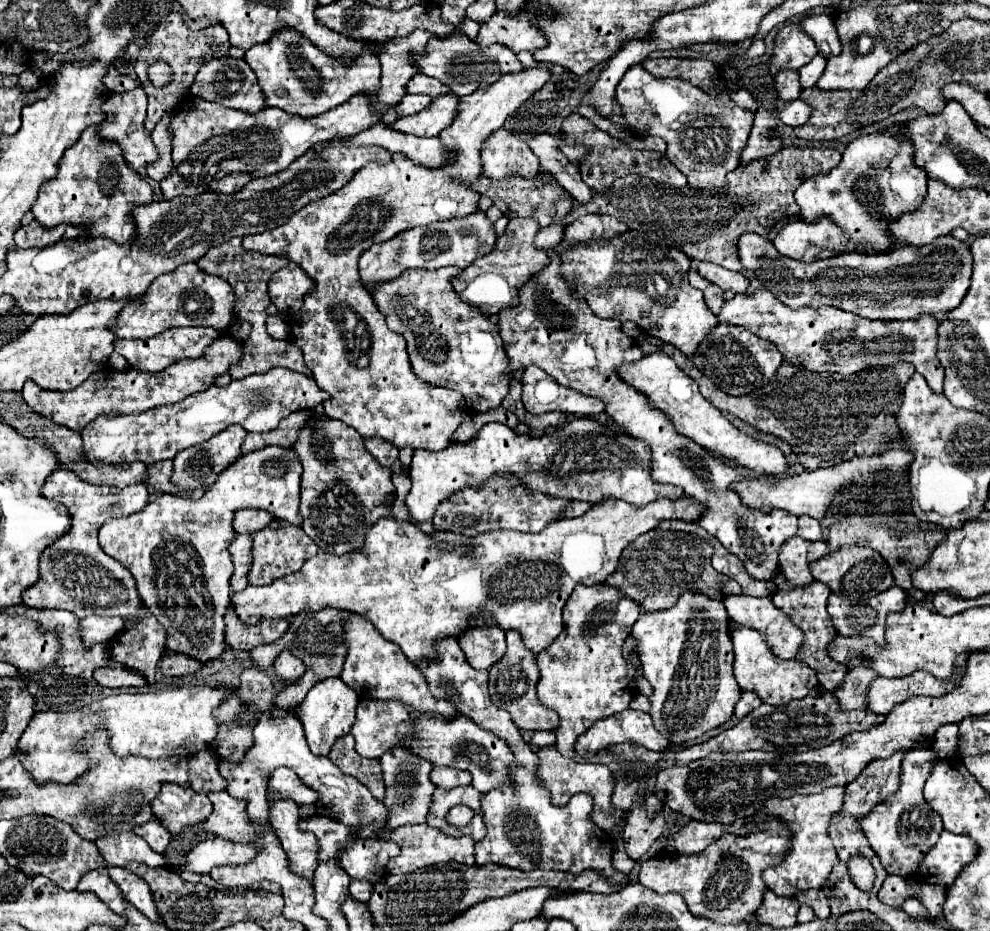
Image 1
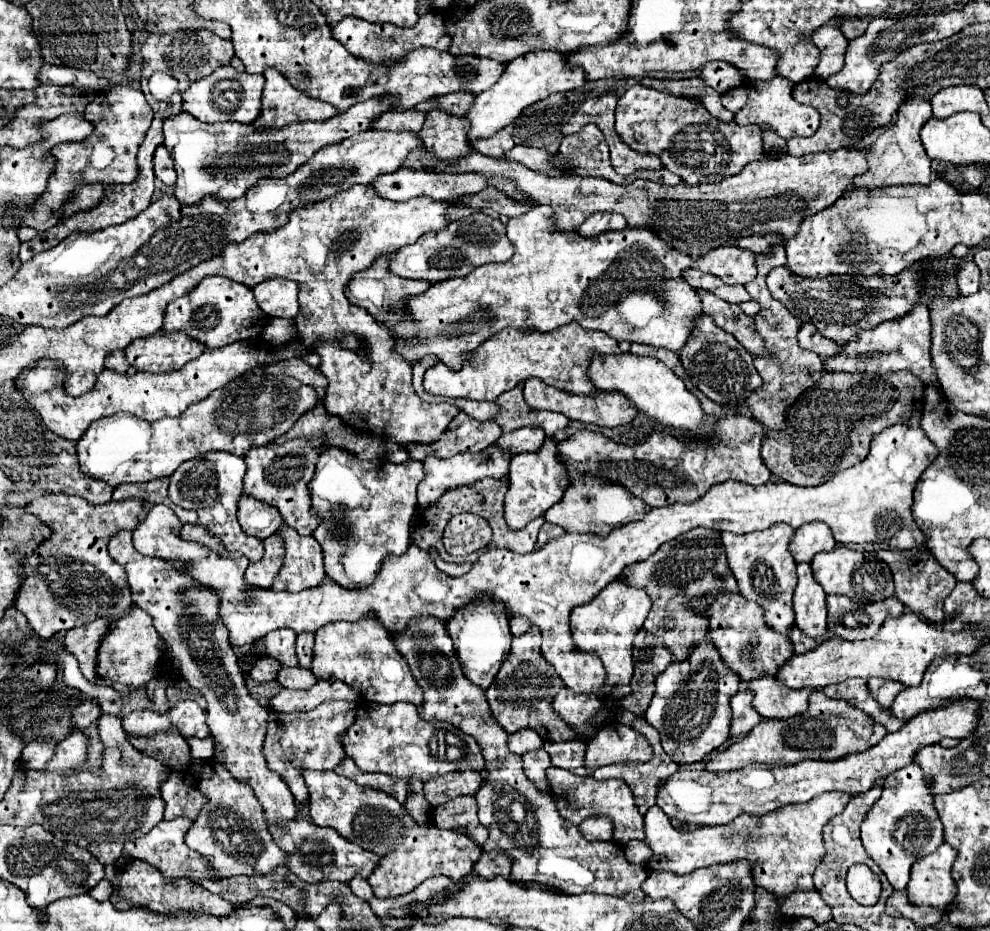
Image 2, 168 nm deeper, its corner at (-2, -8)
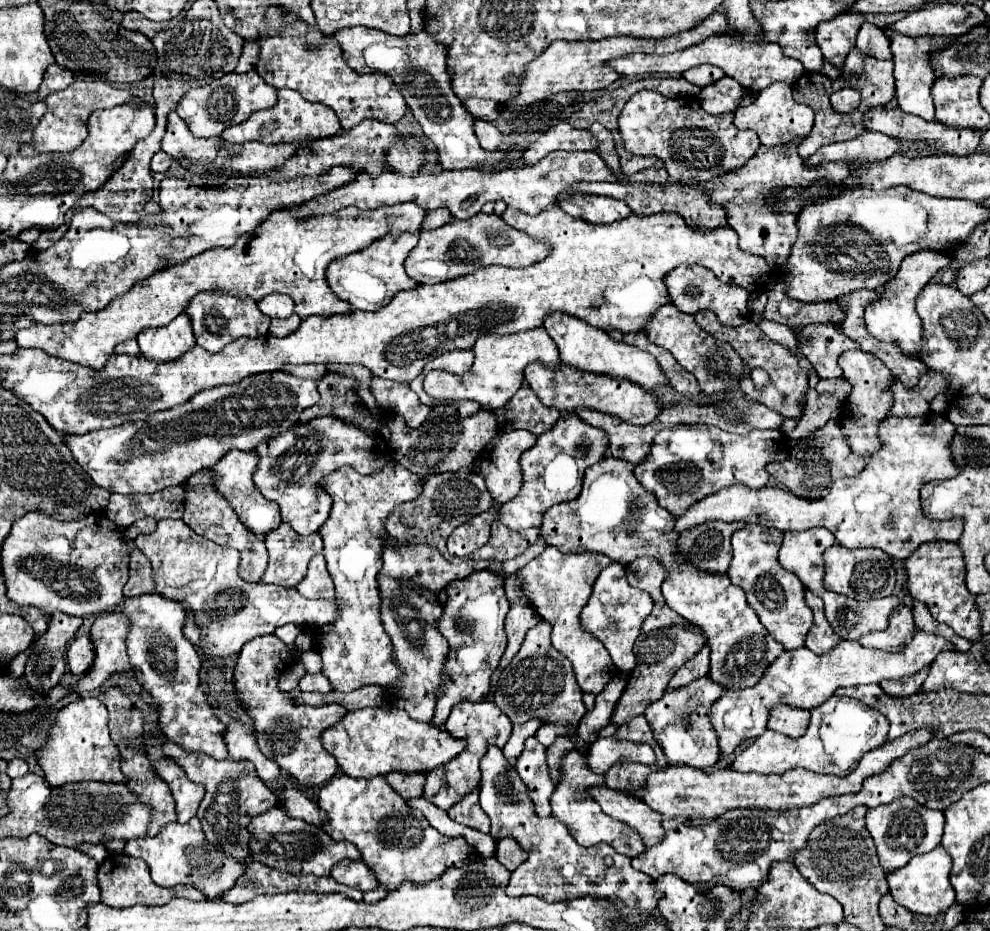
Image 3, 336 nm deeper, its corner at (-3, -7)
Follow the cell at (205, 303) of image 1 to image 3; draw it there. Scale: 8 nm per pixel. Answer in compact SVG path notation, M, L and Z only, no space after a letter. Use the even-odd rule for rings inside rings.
M202 291L202 293L198 293L196 297L192 297L192 301L184 309L184 313L188 313L188 317L192 321L196 343L210 353L222 351L226 345L230 345L238 337L266 335L268 325L270 325L270 317L266 317L256 307L254 299L240 299L240 297L230 295L226 291L208 291L208 293Z

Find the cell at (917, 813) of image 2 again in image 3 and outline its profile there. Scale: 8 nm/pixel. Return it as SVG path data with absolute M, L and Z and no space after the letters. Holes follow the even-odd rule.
M900 797L894 799L892 803L868 809L866 829L870 831L876 843L880 867L884 869L884 873L892 873L896 869L902 869L914 855L928 853L936 845L940 845L944 831L944 813L924 807L916 803L912 797Z

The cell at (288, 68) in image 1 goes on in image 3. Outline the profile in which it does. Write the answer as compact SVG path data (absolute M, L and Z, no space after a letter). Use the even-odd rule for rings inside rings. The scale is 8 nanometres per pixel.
M280 89L278 91L278 101L270 109L256 111L250 119L244 123L232 125L222 131L222 139L230 143L244 143L244 141L260 141L260 143L292 143L292 141L304 141L304 139L320 139L322 137L332 137L340 131L340 123L336 113L322 103L310 103L304 101L300 93L292 89Z

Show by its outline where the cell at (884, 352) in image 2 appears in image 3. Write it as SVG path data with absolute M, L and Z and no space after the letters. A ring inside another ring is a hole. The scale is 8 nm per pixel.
M916 251L916 255L910 255L908 259L904 259L896 277L884 285L884 299L870 303L866 307L864 319L868 323L870 335L874 335L884 343L896 343L896 347L900 347L900 351L904 351L904 355L908 357L920 357L920 351L924 345L924 331L916 315L916 297L920 295L922 287L930 283L932 275L936 275L942 267L948 267L948 265L950 265L950 259L936 251Z

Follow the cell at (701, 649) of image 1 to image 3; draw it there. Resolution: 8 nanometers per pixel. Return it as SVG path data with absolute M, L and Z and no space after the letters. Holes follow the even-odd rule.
M706 675L704 679L694 679L684 687L666 689L662 699L646 707L644 715L652 727L654 739L660 743L666 755L668 765L688 765L694 769L708 769L718 761L720 747L718 747L716 731L712 731L708 711L716 703L716 699L720 699L722 693L724 693L724 687L720 687L718 683L712 683L712 679ZM690 701L692 701L692 709L688 707Z

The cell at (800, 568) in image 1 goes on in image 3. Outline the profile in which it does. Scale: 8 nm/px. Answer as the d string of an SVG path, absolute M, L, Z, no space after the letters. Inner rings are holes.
M806 589L804 593L804 599L808 601L808 607L812 609L814 613L814 623L806 635L806 645L810 651L822 655L822 653L828 653L838 641L840 637L832 631L830 623L826 621L826 615L824 615L824 605L822 605L822 599L816 597L812 591Z

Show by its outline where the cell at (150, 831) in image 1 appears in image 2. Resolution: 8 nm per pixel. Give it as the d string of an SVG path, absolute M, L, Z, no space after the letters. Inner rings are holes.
M175 818L171 822L167 820L161 820L153 830L151 834L139 838L139 840L131 840L123 846L123 854L129 856L129 858L137 858L137 860L143 860L151 866L155 866L167 880L179 880L179 878L187 878L191 882L203 882L207 878L215 878L213 874L213 868L211 864L199 856L199 852L191 850L187 844L185 844L185 834L187 830L193 826L193 820L187 820L187 818Z

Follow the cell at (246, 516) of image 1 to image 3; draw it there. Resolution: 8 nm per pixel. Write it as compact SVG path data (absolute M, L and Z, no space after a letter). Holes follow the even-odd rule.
M230 451L214 467L216 469L214 471L216 473L214 485L228 499L228 503L232 505L232 509L236 511L236 515L244 523L244 527L248 527L256 535L268 535L270 531L274 531L282 523L282 519L280 519L280 511L278 511L276 503L272 503L266 497L262 497L262 493L252 483L252 473L256 469L256 463L258 463L258 457L256 457L254 451L248 451L248 453Z

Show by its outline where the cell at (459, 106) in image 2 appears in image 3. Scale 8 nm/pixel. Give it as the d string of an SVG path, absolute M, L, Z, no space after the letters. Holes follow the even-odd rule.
M466 99L462 101L464 107L482 121L494 121L498 117L498 103L496 101L484 101L484 99Z

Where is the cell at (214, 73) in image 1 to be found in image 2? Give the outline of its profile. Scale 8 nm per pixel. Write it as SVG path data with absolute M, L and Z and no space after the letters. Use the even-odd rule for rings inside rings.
M233 66L217 68L211 76L191 84L183 92L183 112L189 112L201 122L241 122L251 124L261 108L261 92L263 92L265 78L251 76L247 72L237 72Z

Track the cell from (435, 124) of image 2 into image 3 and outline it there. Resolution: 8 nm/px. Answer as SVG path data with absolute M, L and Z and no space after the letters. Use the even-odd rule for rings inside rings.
M348 27L334 33L338 39L348 65L358 73L386 73L400 87L400 93L406 97L408 107L412 109L416 121L422 125L424 135L436 145L438 159L444 169L466 169L466 167L484 167L484 163L508 163L510 167L526 165L524 157L514 157L510 151L484 151L478 145L474 135L474 117L462 107L462 101L452 91L452 79L446 71L446 47L436 41L432 33L424 29L418 33L408 33L404 37L388 35L380 29L370 27Z

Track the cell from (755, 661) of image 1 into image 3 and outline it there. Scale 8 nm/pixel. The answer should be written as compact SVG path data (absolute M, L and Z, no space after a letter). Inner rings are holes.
M776 705L776 707L772 707L770 719L768 719L768 729L774 729L788 737L800 737L800 735L804 735L808 721L810 721L810 711L798 709L798 707L788 707L788 705Z

